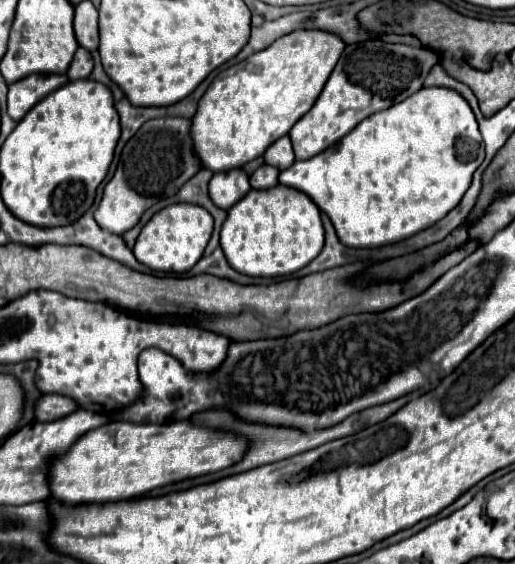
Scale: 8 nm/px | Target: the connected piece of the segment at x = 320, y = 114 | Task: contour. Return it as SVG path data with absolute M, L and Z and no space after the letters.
M368 39L362 43L346 45L314 107L288 133L294 145L296 159L312 159L314 155L338 143L368 115L388 109L422 89L426 73L436 63L438 53L424 47L390 45L382 39Z

